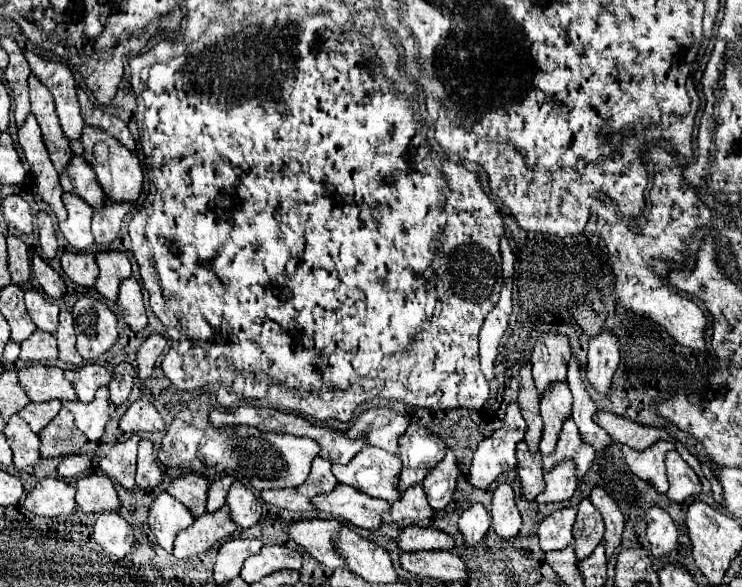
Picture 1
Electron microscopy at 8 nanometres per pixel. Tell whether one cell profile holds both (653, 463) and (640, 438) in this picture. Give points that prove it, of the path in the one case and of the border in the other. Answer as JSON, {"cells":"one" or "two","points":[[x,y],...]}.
{"cells":"two","points":[[620,447],[628,446],[632,449],[636,449],[636,451],[643,451],[646,450],[648,447],[654,445],[656,441],[659,441],[663,438]]}

